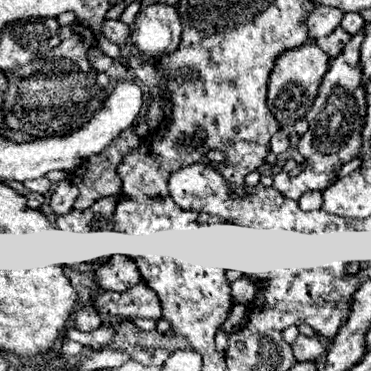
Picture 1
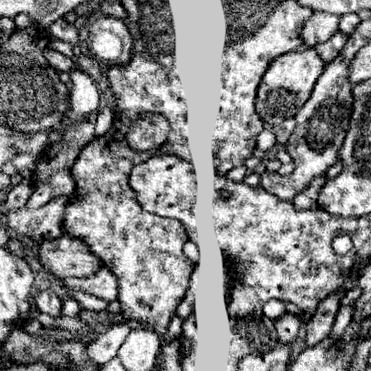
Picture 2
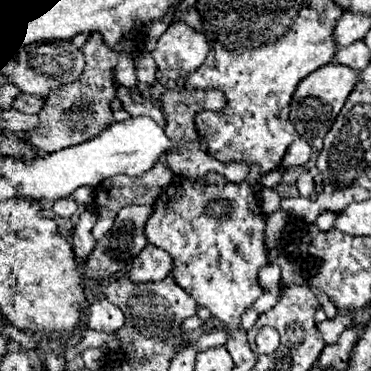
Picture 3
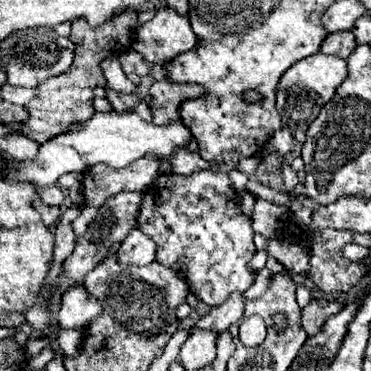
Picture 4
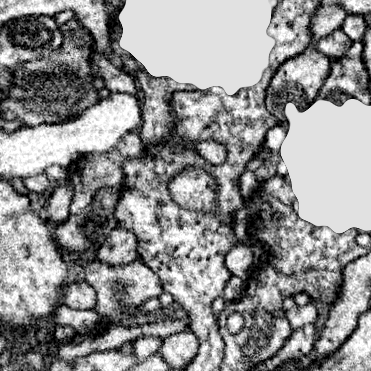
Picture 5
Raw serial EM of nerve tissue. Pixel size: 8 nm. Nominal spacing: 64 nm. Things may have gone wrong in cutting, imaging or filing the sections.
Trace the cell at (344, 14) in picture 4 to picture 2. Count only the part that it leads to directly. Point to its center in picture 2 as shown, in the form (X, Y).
(318, 29)

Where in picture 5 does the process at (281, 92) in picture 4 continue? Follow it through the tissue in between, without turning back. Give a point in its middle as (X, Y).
(297, 84)

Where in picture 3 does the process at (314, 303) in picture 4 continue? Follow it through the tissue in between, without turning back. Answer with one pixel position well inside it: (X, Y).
(331, 329)

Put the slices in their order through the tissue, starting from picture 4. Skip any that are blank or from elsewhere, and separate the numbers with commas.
4, 3, 5, 1, 2

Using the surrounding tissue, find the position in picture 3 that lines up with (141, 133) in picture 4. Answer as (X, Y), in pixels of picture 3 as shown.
(157, 144)

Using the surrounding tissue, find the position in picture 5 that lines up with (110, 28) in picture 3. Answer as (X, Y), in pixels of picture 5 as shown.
(91, 6)

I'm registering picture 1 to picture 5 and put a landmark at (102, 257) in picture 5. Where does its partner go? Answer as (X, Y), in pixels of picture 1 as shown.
(106, 279)

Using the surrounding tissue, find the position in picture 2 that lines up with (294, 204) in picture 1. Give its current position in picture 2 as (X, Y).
(284, 206)

